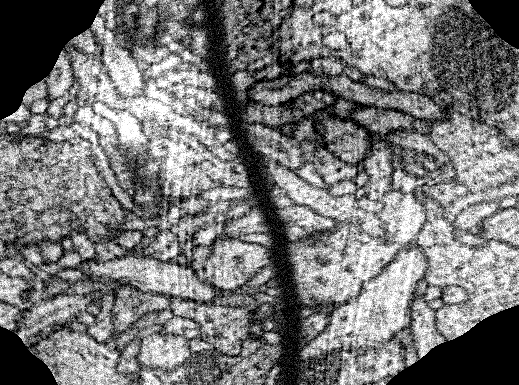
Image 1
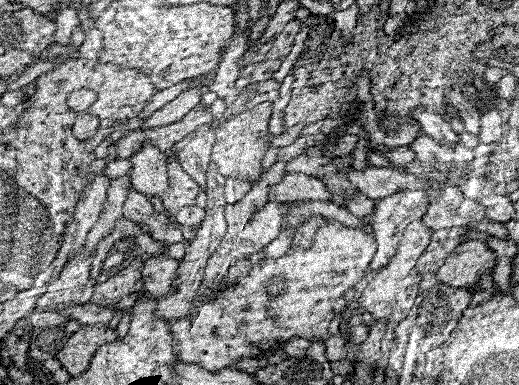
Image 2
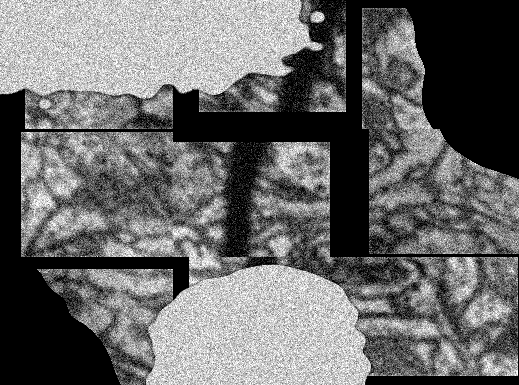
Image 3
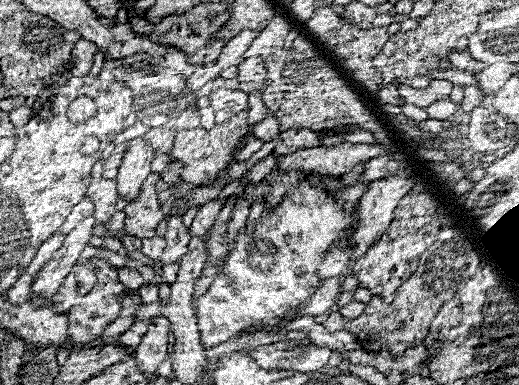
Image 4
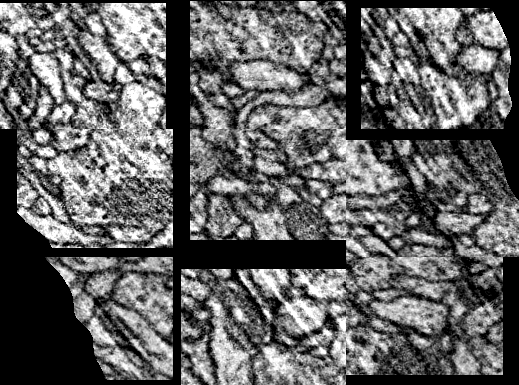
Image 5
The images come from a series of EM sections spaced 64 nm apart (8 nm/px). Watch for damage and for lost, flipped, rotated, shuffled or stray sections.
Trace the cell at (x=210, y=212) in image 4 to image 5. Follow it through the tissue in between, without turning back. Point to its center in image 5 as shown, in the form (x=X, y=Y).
(x=324, y=189)

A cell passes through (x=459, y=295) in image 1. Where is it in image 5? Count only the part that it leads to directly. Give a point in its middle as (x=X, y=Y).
(x=480, y=204)

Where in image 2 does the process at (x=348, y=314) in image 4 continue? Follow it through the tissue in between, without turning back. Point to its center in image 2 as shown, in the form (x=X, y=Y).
(x=356, y=335)

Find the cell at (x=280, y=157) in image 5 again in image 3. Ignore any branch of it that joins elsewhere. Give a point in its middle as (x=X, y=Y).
(x=266, y=185)

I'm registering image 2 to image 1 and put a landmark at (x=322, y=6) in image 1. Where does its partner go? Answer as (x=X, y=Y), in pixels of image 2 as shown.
(x=77, y=86)

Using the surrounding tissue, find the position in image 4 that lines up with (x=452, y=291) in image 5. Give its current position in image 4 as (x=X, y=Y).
(x=53, y=324)

